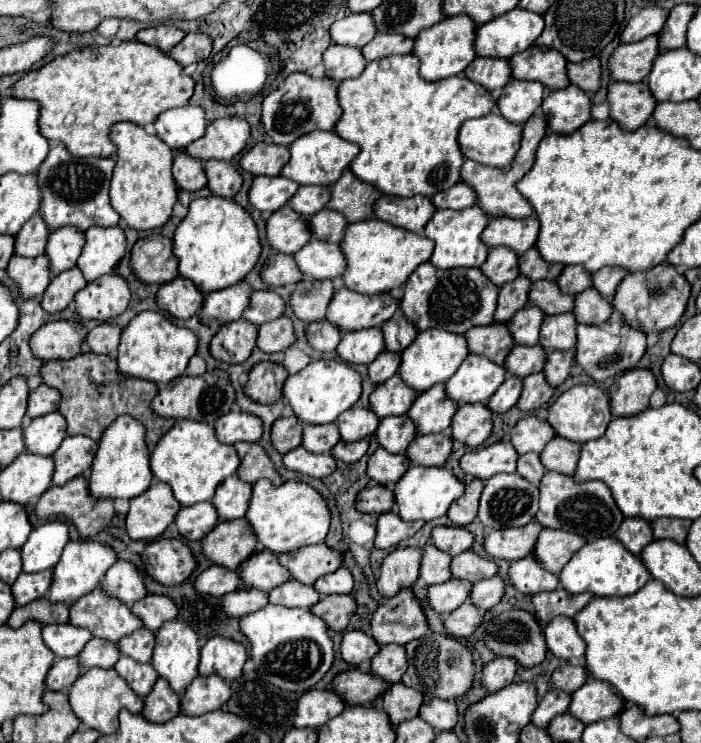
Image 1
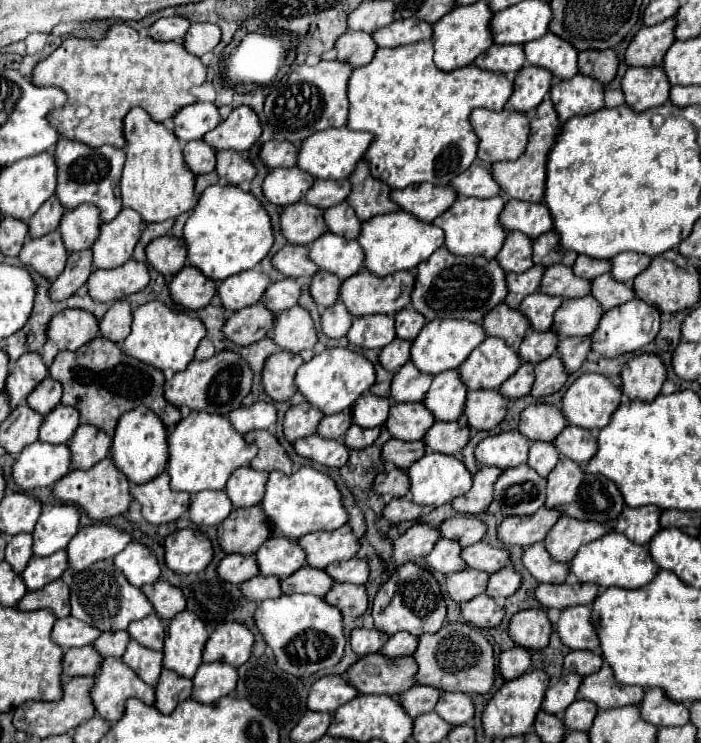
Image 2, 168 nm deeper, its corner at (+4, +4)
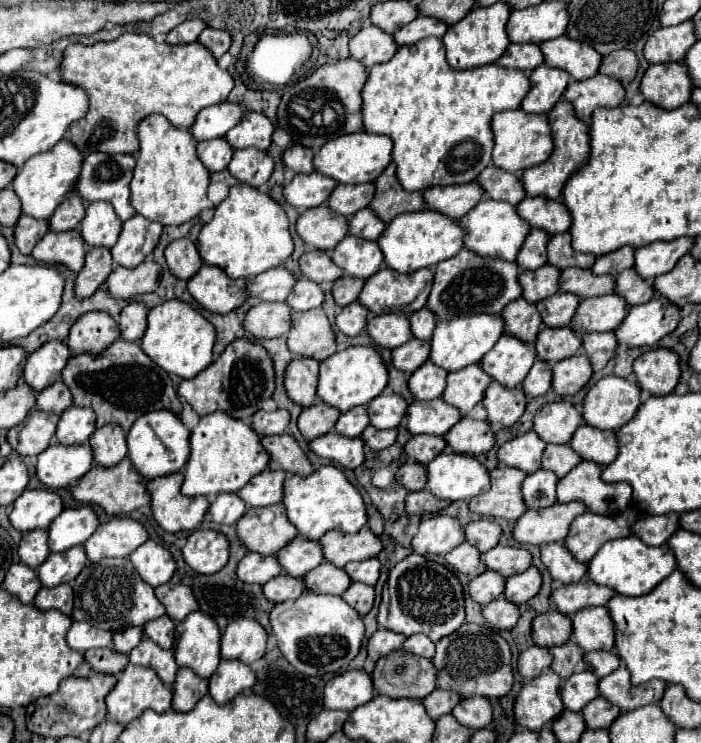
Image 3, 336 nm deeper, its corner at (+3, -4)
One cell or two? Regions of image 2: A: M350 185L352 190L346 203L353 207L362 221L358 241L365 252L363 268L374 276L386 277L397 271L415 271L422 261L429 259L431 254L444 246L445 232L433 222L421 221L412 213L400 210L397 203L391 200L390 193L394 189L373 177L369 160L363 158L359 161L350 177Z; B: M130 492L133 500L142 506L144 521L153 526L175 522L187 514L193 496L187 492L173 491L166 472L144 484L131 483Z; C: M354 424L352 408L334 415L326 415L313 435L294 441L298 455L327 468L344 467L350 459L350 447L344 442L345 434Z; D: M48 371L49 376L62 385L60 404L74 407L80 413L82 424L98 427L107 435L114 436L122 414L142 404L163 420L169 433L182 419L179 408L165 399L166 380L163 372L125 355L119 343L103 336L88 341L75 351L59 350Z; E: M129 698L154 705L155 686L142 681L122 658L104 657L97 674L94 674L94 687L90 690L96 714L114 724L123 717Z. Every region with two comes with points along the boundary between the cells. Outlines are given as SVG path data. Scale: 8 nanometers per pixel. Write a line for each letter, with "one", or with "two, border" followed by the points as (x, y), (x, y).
A: two, border (399, 210), (377, 214), (362, 222)
B: one
C: two, border (315, 432), (329, 438), (343, 440)
D: one
E: one

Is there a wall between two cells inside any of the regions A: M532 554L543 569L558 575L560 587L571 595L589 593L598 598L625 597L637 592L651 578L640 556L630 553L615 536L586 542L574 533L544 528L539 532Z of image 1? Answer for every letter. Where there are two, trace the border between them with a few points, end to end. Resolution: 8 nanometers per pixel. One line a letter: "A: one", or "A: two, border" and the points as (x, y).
A: two, border (586, 542), (566, 562), (558, 574)

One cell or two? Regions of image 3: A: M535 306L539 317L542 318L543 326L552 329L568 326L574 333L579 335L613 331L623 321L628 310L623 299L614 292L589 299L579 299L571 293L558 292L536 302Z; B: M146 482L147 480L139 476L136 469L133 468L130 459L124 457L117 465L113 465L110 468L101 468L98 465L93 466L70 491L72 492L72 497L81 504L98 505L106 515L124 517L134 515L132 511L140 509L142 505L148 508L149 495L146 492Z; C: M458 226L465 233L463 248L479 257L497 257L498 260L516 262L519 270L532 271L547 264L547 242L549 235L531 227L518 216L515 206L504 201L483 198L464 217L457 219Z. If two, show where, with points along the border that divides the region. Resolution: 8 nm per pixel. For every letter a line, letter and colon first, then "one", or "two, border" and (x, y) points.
A: two, border (581, 299), (575, 308), (573, 317), (566, 325)
B: one
C: two, border (530, 229), (517, 251), (515, 261)

